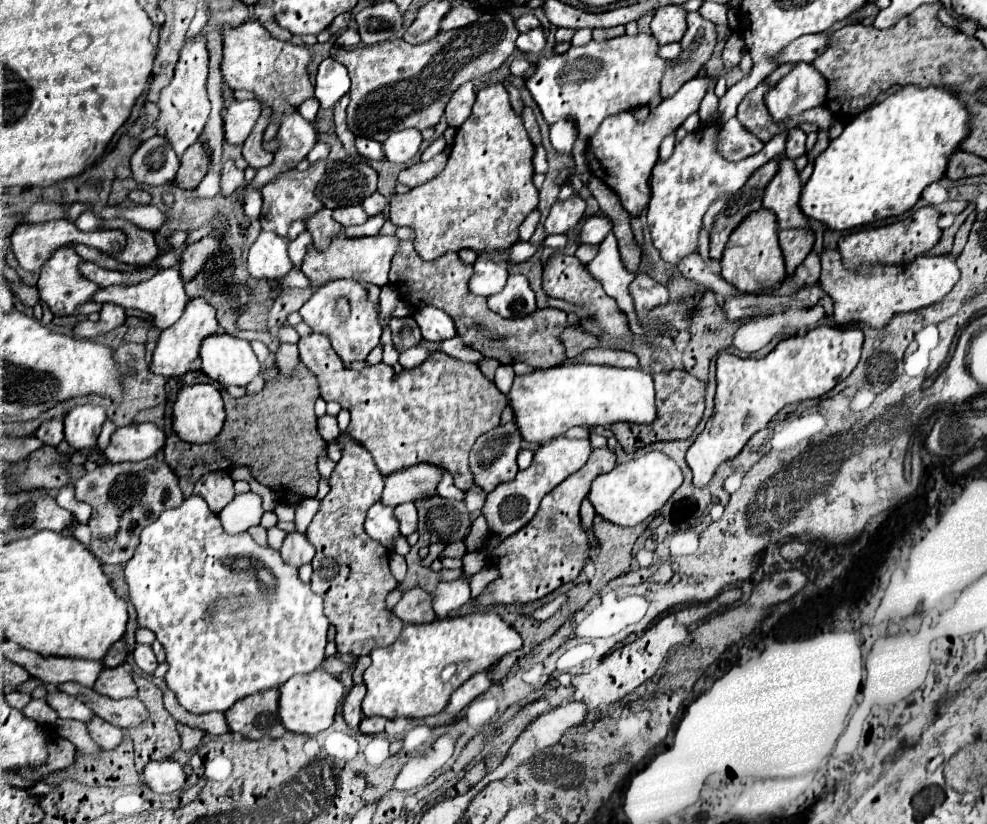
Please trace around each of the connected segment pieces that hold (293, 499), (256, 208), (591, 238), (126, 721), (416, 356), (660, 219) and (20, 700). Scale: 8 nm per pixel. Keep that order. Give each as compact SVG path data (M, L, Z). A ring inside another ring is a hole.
M299 364L291 372L291 376L285 376L277 368L277 376L269 382L265 382L263 390L259 394L247 394L243 398L233 398L227 394L223 386L217 384L225 398L225 426L219 436L215 436L213 442L195 446L185 444L179 438L175 438L171 428L171 394L175 394L177 386L175 380L167 380L167 410L165 410L165 462L173 468L173 472L179 476L179 484L183 490L183 496L187 498L193 492L195 482L207 474L207 472L229 472L237 466L247 466L251 470L251 476L269 486L273 492L281 492L279 498L291 504L299 504L305 498L313 498L317 494L317 456L325 450L327 442L317 432L317 416L313 412L313 404L319 398L319 384L311 370ZM203 458L205 464L193 464L193 460Z
M261 186L247 192L247 196L245 196L245 214L247 214L251 220L259 218L261 202L263 202L263 200L261 200Z
M591 216L583 224L581 240L583 244L601 244L609 232L613 232L613 220L609 216Z
M61 684L59 686L61 692L79 698L95 716L103 718L105 722L119 726L119 728L131 728L131 726L139 726L141 722L147 720L147 708L139 698L121 698L121 700L113 700L109 696L97 694L91 688L85 688L81 684Z
M415 346L415 348L409 348L405 352L401 352L401 366L403 368L413 368L413 366L419 366L423 364L423 360L427 360L427 356L431 356L435 350L429 350L429 348L421 348L421 346Z
M707 126L697 132L685 134L683 138L677 138L673 154L667 160L659 160L653 168L653 198L647 206L647 224L653 246L659 250L659 256L671 266L675 266L677 260L681 260L683 256L697 250L697 234L709 204L723 194L735 194L757 168L785 152L787 134L781 134L773 136L759 154L753 154L741 162L727 162L715 150L717 132L717 126Z
M9 692L9 694L5 694L5 702L9 706L17 708L17 710L21 710L29 700L31 700L31 696L29 694L23 694L23 692Z

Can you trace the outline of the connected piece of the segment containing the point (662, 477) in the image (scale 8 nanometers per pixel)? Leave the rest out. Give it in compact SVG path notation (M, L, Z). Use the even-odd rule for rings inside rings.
M649 452L625 464L617 464L609 474L599 474L599 478L593 480L587 498L603 520L619 526L635 526L655 514L681 486L681 482L683 474L671 458L661 452Z

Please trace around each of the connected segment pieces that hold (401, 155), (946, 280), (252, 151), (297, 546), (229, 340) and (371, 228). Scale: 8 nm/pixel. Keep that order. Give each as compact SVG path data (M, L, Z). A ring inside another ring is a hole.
M407 128L407 130L401 130L401 132L393 132L383 144L383 154L389 162L397 162L397 164L405 164L409 162L417 152L419 152L419 146L421 146L421 132L419 130L413 130L413 128Z
M825 250L821 254L821 278L819 286L831 294L835 302L835 324L851 326L851 324L869 324L873 328L883 328L895 314L913 312L923 306L929 306L951 292L951 288L959 280L959 268L955 258L949 254L943 256L917 256L909 264L899 266L859 266L857 270L849 270L843 266L841 254L837 250Z
M245 140L243 156L249 162L249 166L255 168L255 170L259 170L263 166L269 166L273 162L273 156L269 156L269 152L263 152L261 140Z
M291 532L285 536L283 546L281 546L281 556L287 564L293 566L301 566L301 564L309 564L315 556L315 548L309 544L309 540L299 534L299 532Z
M217 332L217 336L207 336L199 348L199 358L201 358L201 370L215 382L223 386L247 386L261 370L261 364L251 350L251 344L247 340L229 336L225 332Z
M383 214L371 216L365 224L361 224L361 226L349 226L345 232L347 232L349 236L375 236L375 234L379 234L383 222L385 222Z

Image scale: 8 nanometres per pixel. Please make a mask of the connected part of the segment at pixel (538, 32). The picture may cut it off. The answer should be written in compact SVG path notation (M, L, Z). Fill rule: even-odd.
M533 28L531 32L523 32L517 38L517 48L525 54L539 54L545 48L545 36L541 28Z

